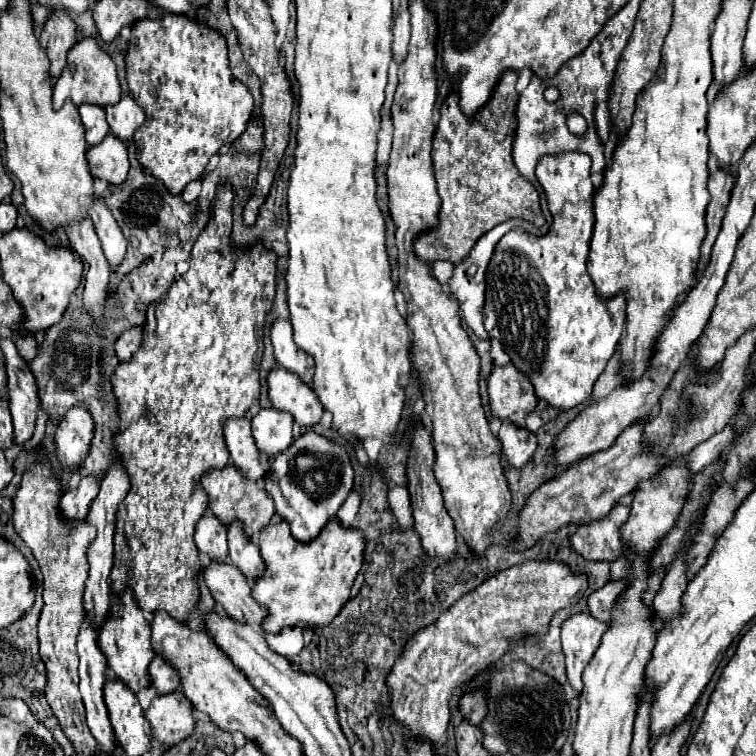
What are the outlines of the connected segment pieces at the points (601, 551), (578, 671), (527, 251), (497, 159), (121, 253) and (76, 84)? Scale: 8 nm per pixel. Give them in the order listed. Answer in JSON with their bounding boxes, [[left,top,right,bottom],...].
[[569,505,629,561],[561,613,607,693],[485,151,627,411],[413,69,545,263],[91,193,129,269],[53,37,121,109]]

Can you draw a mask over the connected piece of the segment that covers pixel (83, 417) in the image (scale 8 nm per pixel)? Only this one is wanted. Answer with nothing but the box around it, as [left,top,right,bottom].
[55,407,93,471]

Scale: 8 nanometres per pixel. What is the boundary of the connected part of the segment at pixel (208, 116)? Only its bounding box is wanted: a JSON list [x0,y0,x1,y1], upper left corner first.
[125,13,253,195]

